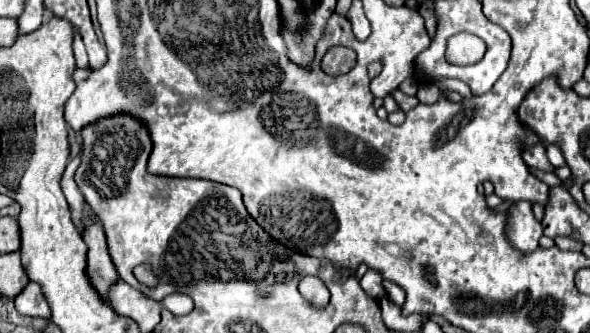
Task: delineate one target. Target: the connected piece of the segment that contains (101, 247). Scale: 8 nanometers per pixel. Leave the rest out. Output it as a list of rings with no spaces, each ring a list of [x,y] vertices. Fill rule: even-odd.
[[[96,220],[94,226],[88,226],[82,236],[84,236],[84,242],[88,244],[88,276],[94,288],[106,300],[106,290],[110,284],[116,282],[118,276],[110,260],[110,254],[106,250],[106,238],[104,238],[104,230],[100,222]]]

